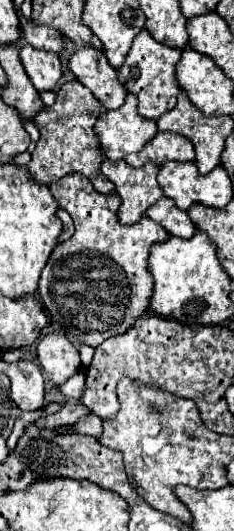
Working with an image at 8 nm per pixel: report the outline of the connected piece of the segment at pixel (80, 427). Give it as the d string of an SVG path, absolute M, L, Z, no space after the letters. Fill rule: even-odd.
M88 414L80 422L76 422L72 426L72 430L78 432L78 434L88 434L88 436L96 436L98 438L102 434L102 418L98 418L96 414Z

